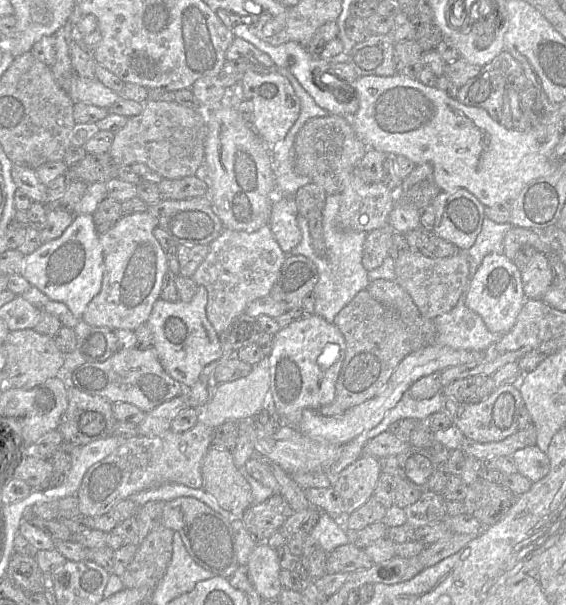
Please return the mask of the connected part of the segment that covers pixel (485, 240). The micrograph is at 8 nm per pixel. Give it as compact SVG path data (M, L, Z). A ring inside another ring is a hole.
M485 217L481 232L477 236L473 246L467 251L470 264L473 260L477 268L479 268L487 254L503 254L504 236L512 228L513 225L511 223L496 223Z

